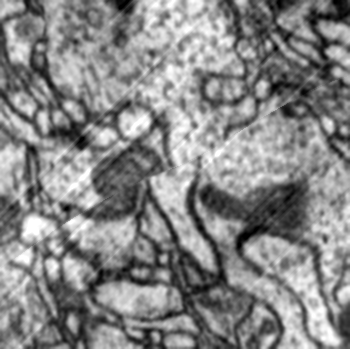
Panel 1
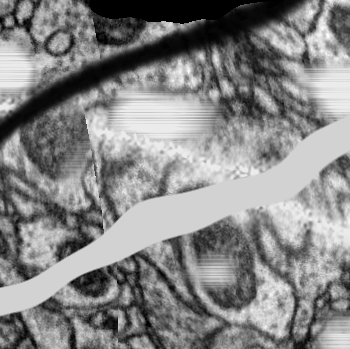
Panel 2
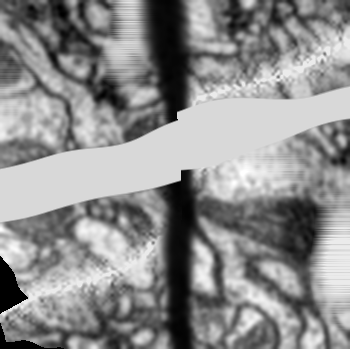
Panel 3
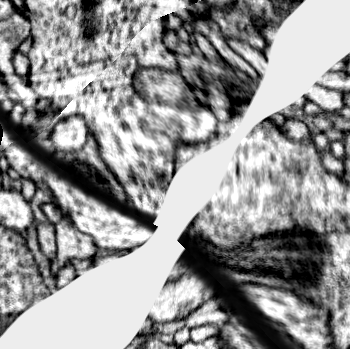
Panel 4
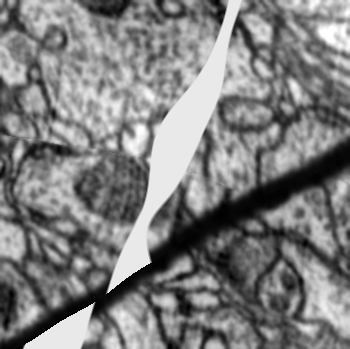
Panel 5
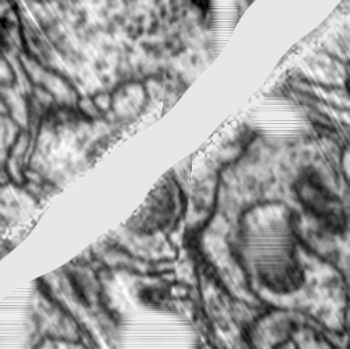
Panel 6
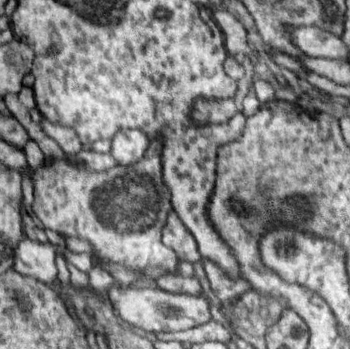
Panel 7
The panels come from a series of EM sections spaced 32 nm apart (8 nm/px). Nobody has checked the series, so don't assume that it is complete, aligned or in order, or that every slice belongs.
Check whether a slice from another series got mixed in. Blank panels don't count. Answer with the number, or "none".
none

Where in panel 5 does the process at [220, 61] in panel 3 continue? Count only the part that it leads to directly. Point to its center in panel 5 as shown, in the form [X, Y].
[236, 115]

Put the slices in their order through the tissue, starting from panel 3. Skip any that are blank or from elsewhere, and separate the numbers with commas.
3, 4, 1, 7, 5, 6, 2

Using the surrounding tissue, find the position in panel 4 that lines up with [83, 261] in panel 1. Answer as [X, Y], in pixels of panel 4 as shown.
[82, 234]

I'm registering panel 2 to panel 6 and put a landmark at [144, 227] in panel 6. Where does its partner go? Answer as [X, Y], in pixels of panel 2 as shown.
[57, 167]

